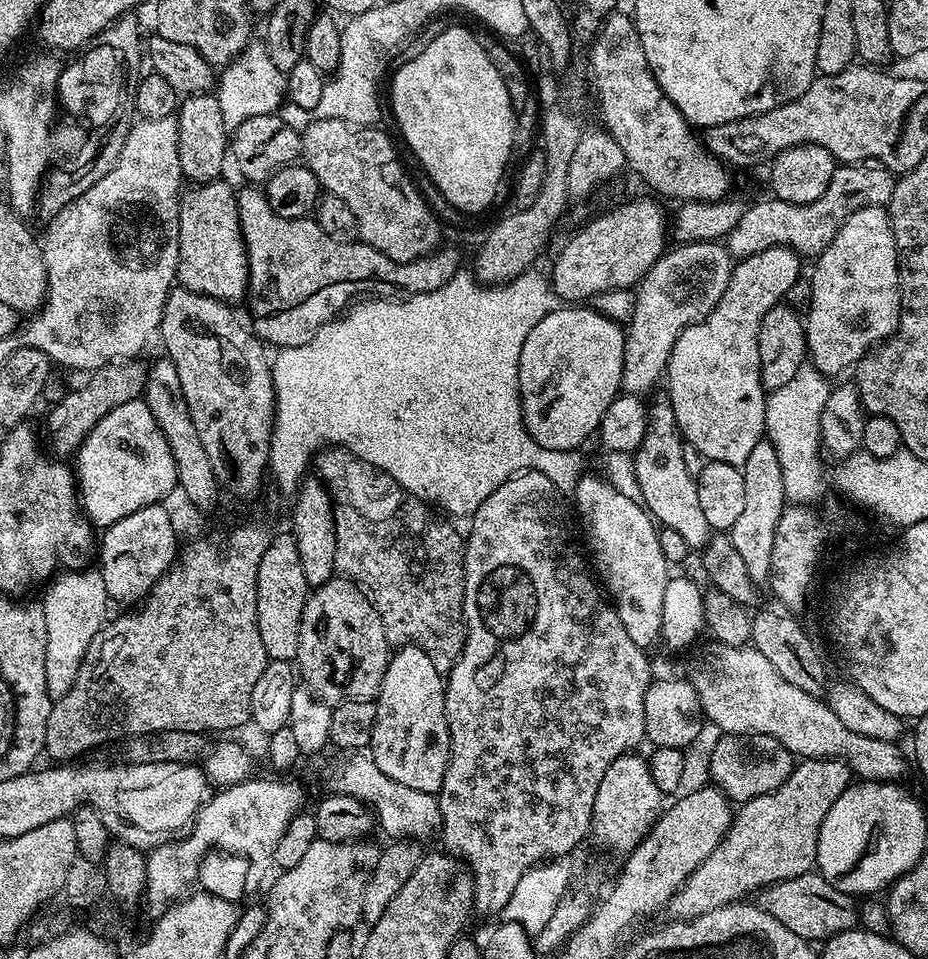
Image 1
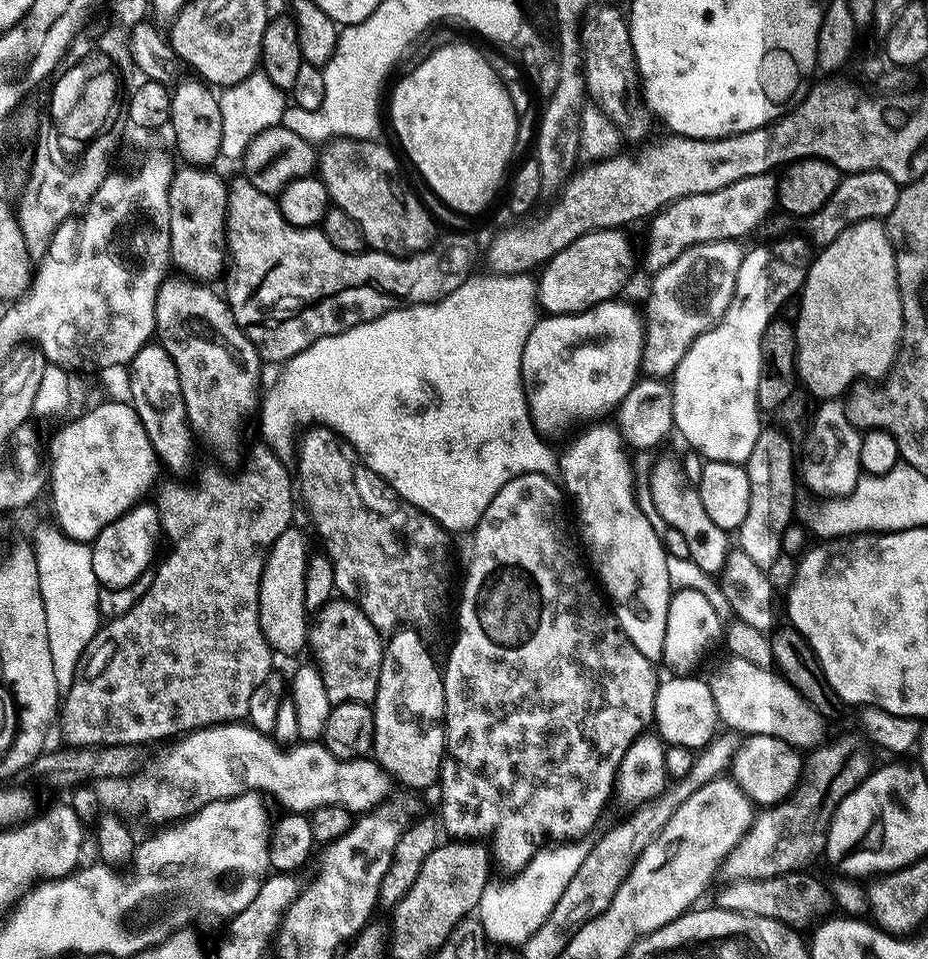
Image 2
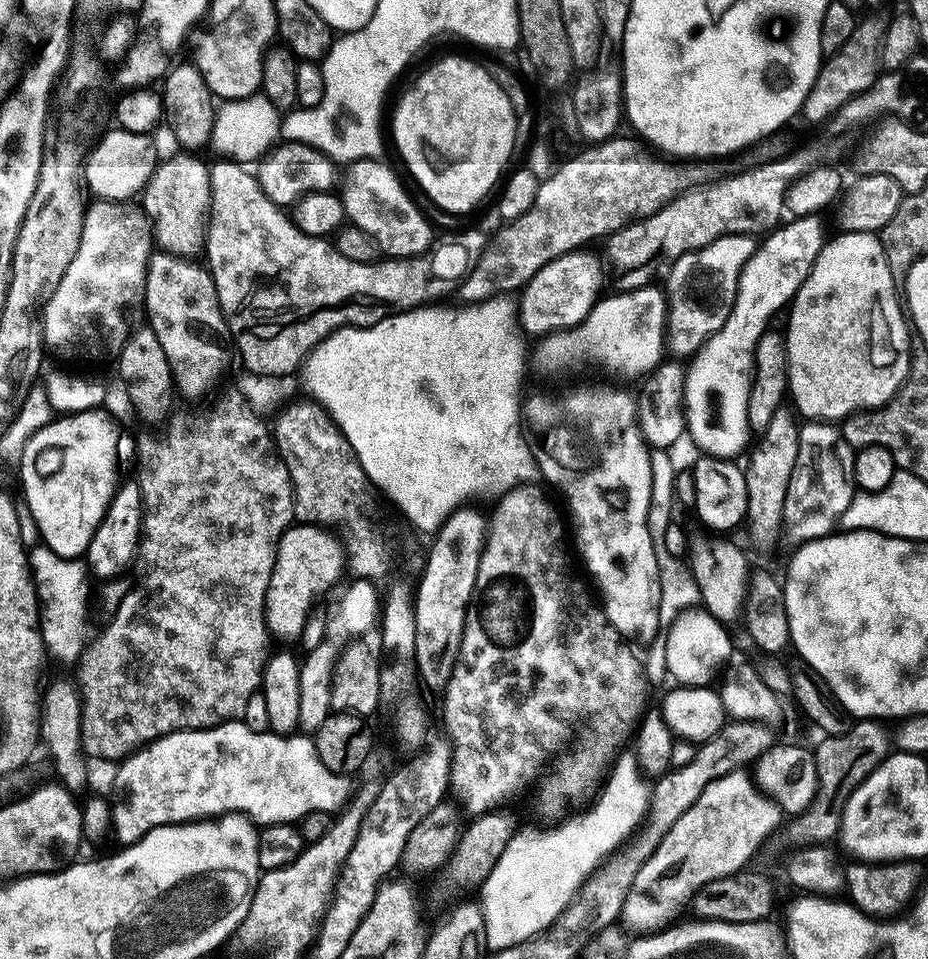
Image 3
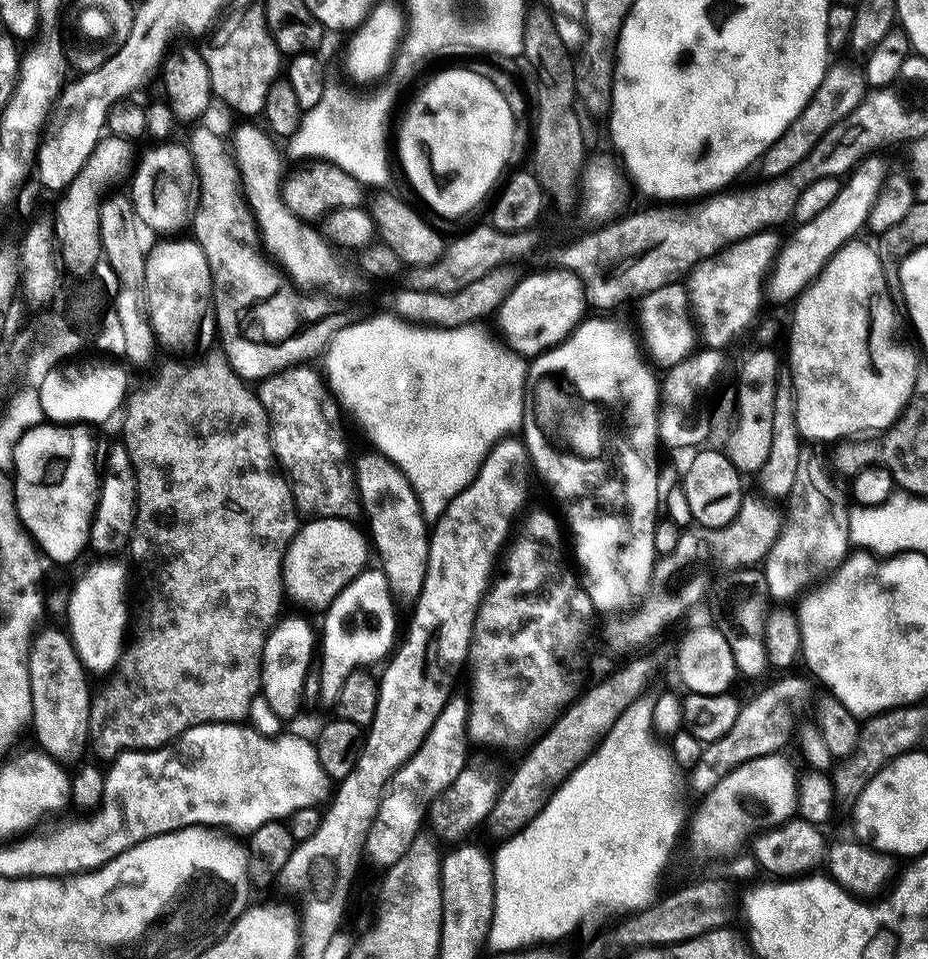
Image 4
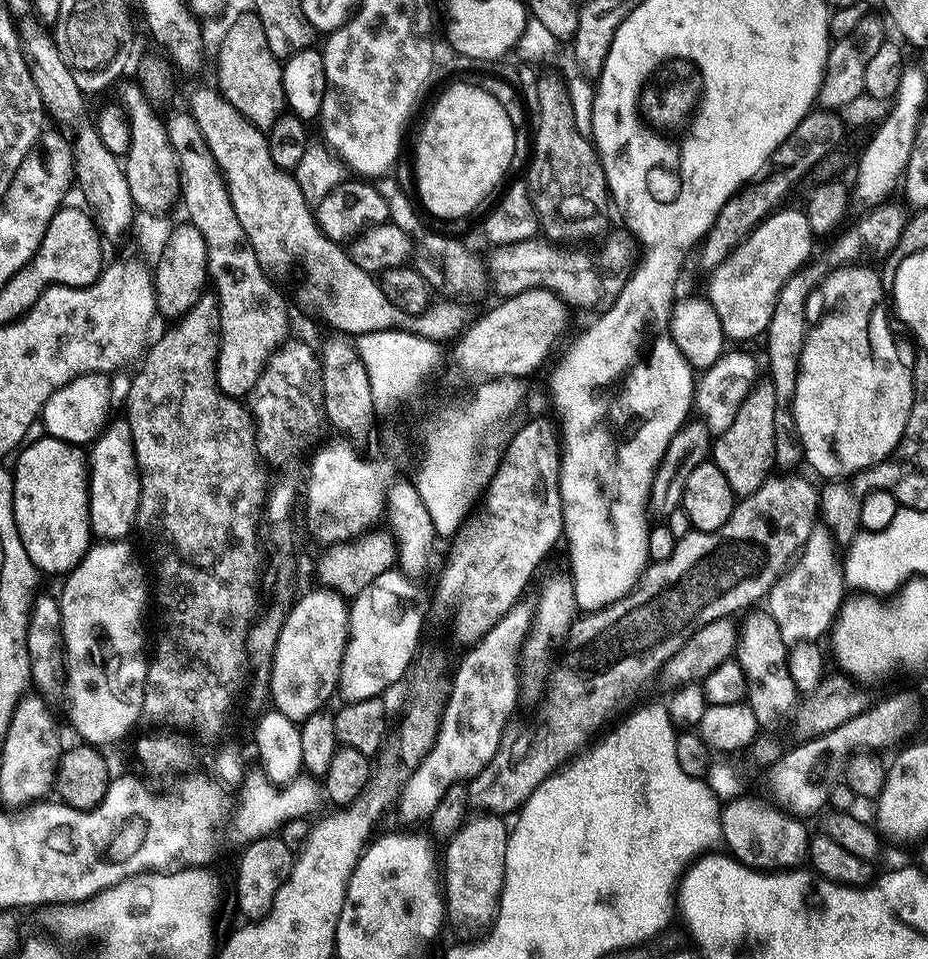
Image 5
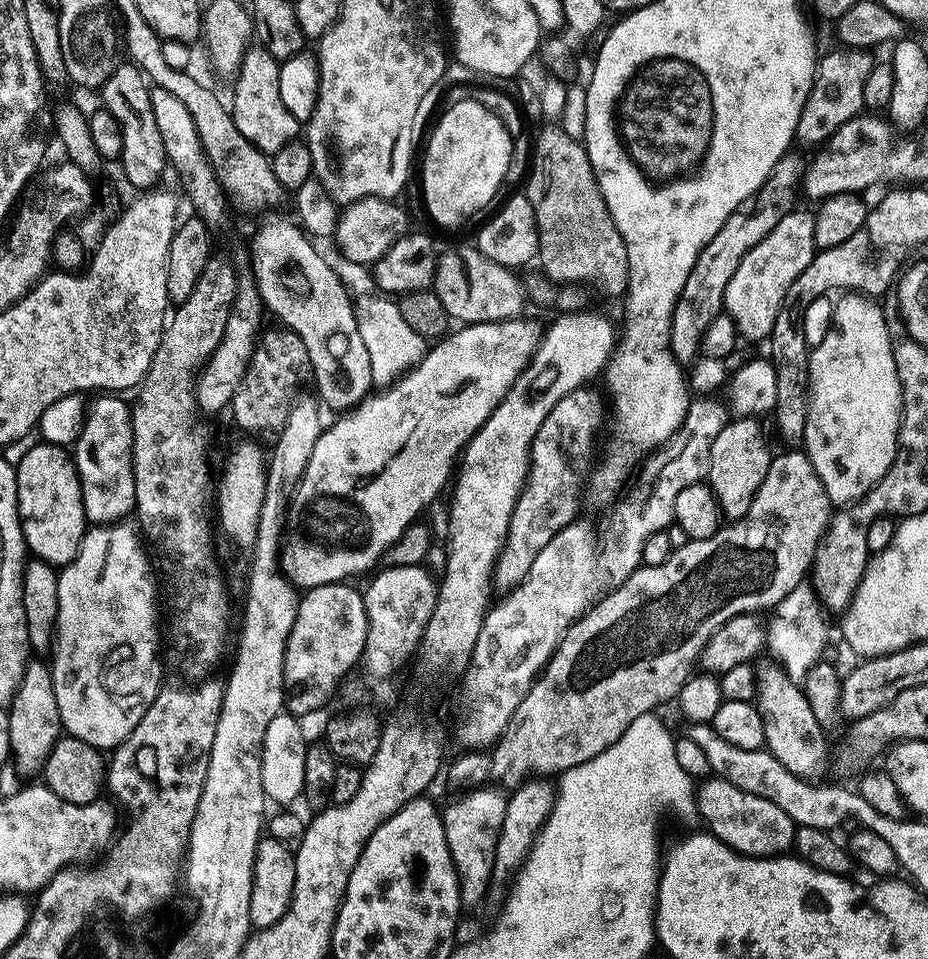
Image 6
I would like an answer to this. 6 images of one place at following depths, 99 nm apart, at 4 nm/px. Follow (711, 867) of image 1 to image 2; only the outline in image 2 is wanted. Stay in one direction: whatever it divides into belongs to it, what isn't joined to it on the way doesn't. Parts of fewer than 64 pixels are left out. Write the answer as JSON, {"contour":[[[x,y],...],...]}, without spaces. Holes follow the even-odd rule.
{"contour":[[[840,736],[811,749],[794,795],[783,804],[765,807],[761,811],[764,813],[755,817],[750,830],[724,860],[722,872],[728,880],[774,878],[787,872],[799,872],[807,869],[807,864],[816,855],[824,852],[830,822],[842,798],[874,771],[873,745],[860,736]]]}

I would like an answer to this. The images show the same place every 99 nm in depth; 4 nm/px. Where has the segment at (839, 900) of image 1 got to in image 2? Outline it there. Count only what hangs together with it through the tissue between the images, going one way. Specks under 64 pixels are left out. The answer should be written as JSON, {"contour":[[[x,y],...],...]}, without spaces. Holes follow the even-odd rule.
{"contour":[[[787,872],[774,878],[742,878],[741,880],[728,880],[720,889],[717,887],[715,907],[728,910],[734,914],[746,914],[754,918],[770,918],[781,920],[784,924],[801,926],[812,919],[816,912],[824,912],[833,907],[832,896],[825,883],[810,872]]]}

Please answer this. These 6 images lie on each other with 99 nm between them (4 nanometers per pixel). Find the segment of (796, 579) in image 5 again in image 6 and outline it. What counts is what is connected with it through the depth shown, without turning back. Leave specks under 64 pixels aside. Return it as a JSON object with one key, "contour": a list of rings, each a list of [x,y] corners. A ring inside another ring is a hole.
{"contour":[[[801,582],[782,598],[774,609],[772,622],[767,625],[768,639],[766,641],[767,651],[772,651],[772,656],[777,665],[784,669],[793,682],[804,682],[808,672],[815,668],[816,664],[825,655],[824,643],[828,640],[828,628],[824,625],[825,615],[816,592],[811,583]]]}

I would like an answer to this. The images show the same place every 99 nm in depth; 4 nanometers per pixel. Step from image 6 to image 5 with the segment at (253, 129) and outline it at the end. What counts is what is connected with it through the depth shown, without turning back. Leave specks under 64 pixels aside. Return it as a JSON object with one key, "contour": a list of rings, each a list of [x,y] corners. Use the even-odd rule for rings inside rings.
{"contour":[[[255,11],[244,12],[224,32],[216,52],[216,80],[221,96],[250,121],[255,128],[267,130],[285,111],[282,90],[282,61],[270,50],[262,22]]]}

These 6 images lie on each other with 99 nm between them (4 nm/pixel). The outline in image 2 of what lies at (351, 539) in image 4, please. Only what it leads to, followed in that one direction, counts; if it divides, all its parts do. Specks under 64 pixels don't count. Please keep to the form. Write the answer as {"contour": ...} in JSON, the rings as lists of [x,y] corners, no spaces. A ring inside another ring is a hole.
{"contour":[[[289,526],[270,550],[260,579],[258,622],[273,653],[296,656],[310,640],[310,614],[306,610],[306,576],[310,553],[308,540],[297,526]]]}

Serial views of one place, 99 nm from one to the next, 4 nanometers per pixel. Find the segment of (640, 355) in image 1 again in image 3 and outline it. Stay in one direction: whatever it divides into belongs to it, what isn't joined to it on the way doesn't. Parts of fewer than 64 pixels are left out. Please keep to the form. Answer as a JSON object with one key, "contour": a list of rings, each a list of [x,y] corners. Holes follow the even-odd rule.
{"contour":[[[723,236],[710,242],[710,246],[682,254],[682,258],[674,261],[666,277],[669,304],[666,342],[671,351],[673,348],[678,355],[691,357],[730,318],[740,275],[757,247],[754,236]]]}

